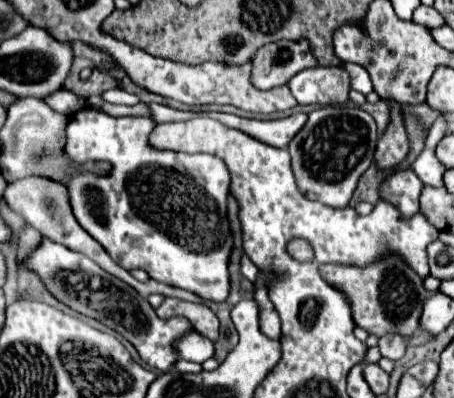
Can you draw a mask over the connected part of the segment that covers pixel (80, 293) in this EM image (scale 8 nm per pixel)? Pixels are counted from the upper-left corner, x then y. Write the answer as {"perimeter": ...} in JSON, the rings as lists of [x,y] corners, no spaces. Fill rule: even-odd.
{"perimeter":[[[50,239],[42,241],[42,245],[26,261],[26,267],[34,269],[46,283],[48,291],[56,299],[66,303],[70,309],[108,325],[110,329],[120,333],[124,339],[128,339],[140,353],[142,361],[148,363],[152,369],[158,369],[164,373],[176,363],[178,355],[174,355],[172,343],[176,337],[180,337],[182,333],[192,329],[188,319],[184,319],[184,317],[170,317],[170,319],[156,317],[154,307],[146,299],[138,297],[138,293],[134,289],[130,289],[124,281],[120,281],[120,279],[112,277],[110,273],[106,273],[104,269],[100,269],[86,255],[70,251],[64,245],[54,243]]]}

